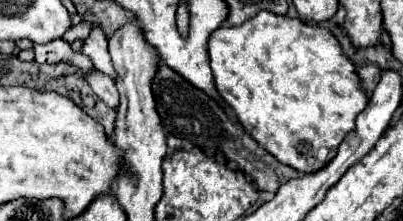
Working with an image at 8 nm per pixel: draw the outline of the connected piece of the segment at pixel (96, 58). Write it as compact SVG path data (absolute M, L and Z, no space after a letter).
M94 28L90 32L90 36L84 40L82 54L86 54L100 72L104 72L106 76L110 76L116 82L116 72L114 72L110 54L108 54L108 42L106 42L106 36L100 28Z

